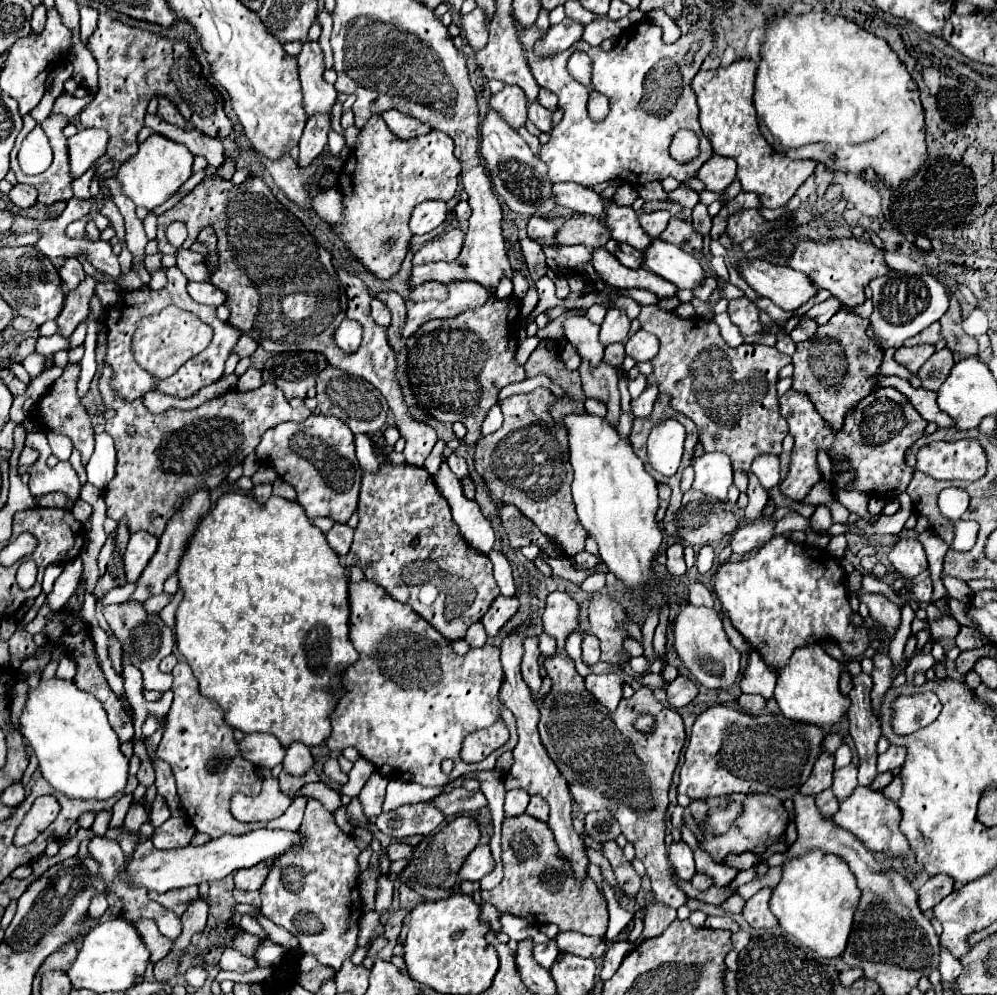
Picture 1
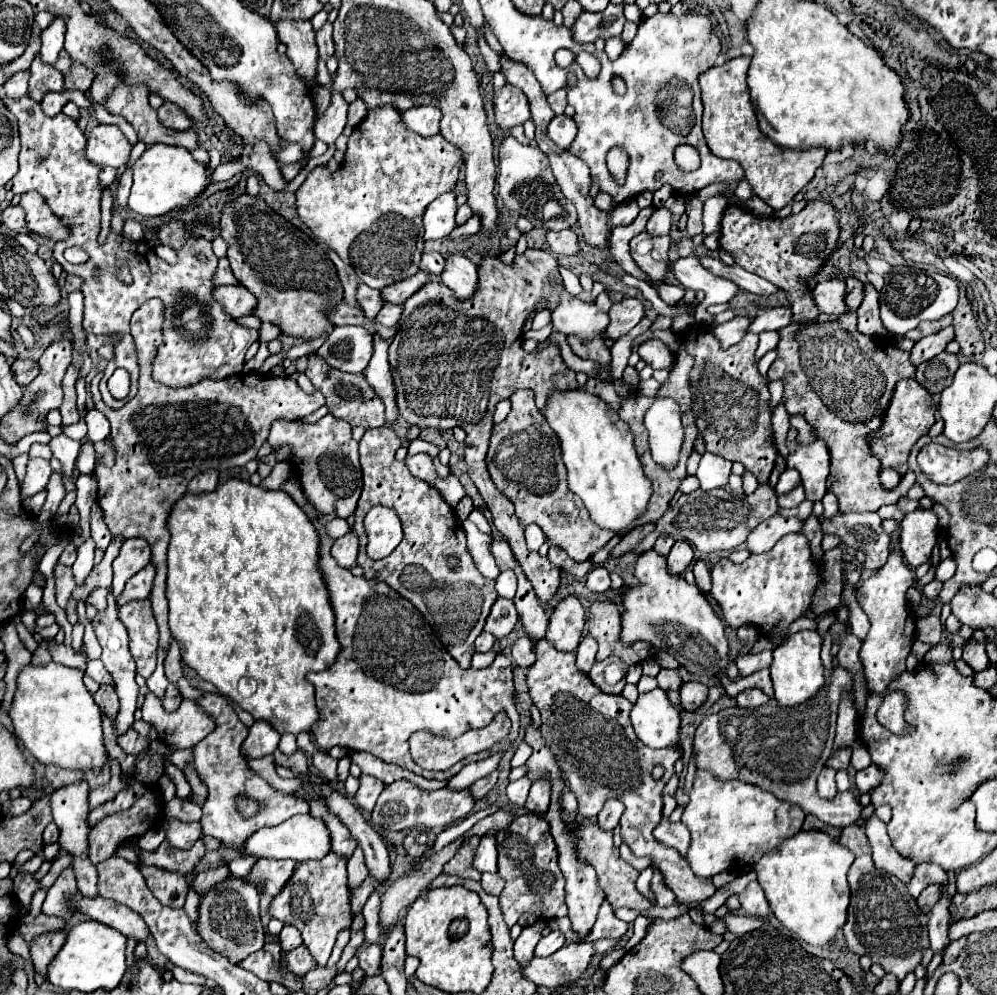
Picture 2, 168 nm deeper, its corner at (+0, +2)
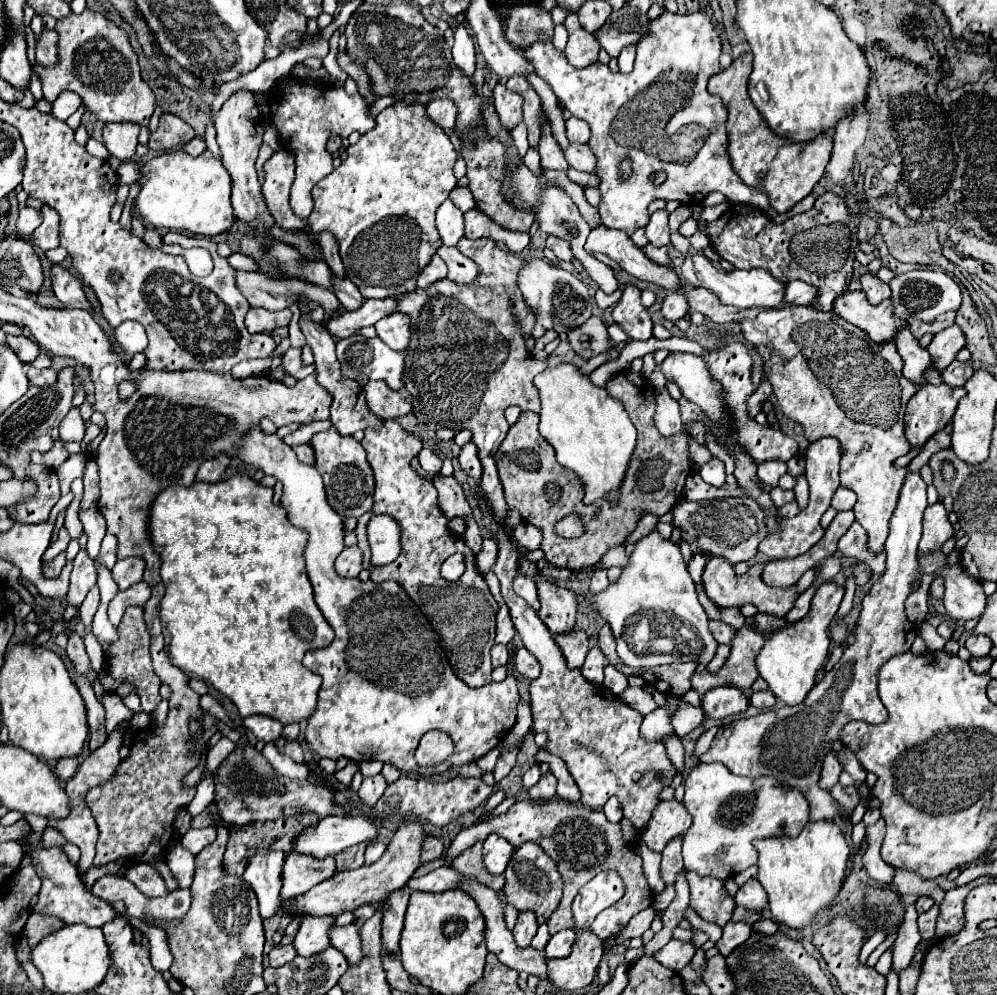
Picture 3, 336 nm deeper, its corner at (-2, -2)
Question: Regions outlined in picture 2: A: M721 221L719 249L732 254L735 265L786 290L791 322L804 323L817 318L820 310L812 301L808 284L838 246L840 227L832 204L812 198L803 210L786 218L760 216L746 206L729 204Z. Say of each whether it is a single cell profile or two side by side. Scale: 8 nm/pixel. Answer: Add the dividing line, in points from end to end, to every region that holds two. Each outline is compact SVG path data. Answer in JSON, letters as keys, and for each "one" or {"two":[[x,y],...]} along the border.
{"A":"one"}

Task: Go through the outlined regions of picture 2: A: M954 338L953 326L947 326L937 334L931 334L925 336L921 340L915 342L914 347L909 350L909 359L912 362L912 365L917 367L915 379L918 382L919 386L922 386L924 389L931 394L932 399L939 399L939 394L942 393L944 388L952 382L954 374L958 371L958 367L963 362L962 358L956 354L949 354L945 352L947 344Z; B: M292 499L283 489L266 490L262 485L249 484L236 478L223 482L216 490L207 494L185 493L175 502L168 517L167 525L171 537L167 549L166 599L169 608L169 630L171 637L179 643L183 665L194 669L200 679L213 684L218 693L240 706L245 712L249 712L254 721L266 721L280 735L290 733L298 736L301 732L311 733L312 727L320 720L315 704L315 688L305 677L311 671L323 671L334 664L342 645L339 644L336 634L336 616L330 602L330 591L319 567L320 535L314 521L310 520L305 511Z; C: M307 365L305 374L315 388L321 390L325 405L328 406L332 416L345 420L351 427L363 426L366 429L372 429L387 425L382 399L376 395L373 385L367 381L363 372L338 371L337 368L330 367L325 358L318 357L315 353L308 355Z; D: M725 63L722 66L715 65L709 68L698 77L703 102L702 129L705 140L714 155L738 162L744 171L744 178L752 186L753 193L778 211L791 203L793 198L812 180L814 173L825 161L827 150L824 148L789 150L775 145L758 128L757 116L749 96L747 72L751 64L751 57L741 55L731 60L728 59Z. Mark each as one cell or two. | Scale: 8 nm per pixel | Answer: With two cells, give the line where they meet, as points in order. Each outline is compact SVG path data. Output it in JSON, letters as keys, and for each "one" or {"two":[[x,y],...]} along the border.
{"A":{"two":[[944,351],[937,353],[932,358],[916,366]]},"B":"one","C":"one","D":"one"}

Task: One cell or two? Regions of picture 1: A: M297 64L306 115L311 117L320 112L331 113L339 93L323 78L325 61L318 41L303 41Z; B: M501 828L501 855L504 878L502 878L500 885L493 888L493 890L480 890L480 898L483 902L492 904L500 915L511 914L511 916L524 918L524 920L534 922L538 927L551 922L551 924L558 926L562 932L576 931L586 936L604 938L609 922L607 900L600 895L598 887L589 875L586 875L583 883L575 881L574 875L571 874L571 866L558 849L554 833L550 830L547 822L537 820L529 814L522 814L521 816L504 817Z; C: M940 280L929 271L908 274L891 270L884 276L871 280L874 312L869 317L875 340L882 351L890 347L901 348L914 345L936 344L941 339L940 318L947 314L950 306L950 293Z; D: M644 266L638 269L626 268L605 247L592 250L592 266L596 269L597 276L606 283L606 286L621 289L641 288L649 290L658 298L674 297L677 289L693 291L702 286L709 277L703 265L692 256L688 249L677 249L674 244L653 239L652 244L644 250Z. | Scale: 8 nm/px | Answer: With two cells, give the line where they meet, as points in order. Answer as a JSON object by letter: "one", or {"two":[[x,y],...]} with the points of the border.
{"A":"one","B":"one","C":{"two":[[938,322],[931,323],[920,333],[907,338],[903,344]]},"D":{"two":[[643,266],[664,280],[669,281],[676,289]]}}

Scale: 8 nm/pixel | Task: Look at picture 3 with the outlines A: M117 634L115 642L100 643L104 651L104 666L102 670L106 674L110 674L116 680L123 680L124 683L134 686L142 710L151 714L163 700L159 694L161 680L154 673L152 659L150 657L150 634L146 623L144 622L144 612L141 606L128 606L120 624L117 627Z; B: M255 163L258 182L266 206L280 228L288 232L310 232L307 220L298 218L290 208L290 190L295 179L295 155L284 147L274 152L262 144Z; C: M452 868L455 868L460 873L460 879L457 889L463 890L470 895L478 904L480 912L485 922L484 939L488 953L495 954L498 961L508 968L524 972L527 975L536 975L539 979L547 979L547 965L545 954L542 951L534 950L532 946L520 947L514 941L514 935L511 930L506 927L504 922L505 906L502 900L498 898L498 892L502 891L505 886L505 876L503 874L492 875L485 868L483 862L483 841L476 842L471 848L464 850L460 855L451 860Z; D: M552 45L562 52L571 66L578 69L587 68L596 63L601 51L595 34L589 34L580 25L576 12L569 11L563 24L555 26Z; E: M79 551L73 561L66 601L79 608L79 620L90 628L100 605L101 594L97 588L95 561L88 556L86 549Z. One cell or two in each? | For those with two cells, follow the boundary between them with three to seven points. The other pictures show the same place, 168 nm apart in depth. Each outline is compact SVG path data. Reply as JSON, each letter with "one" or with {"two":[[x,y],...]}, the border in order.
{"A":"one","B":{"two":[[274,152],[262,166],[263,180],[261,183]]},"C":{"two":[[461,875],[470,875],[477,881],[491,887],[497,893]]},"D":{"two":[[563,24],[566,31],[566,44],[563,52]]},"E":{"two":[[96,585],[85,594],[78,607]]}}

